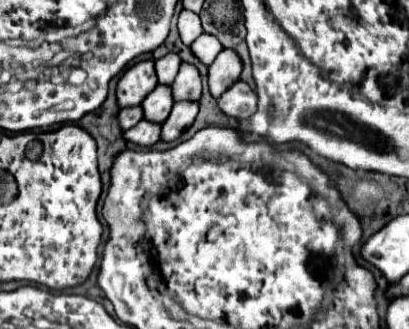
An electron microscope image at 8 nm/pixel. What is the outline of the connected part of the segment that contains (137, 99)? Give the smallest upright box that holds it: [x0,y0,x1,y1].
[117,59,157,107]

